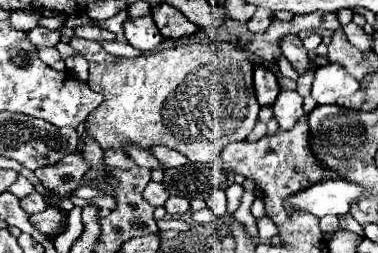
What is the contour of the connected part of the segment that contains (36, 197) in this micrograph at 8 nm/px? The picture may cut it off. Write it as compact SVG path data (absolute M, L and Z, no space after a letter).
M34 191L32 195L20 199L20 207L22 207L28 215L34 215L34 213L42 213L42 211L48 207L48 203L46 203L44 195L40 195L40 193Z

